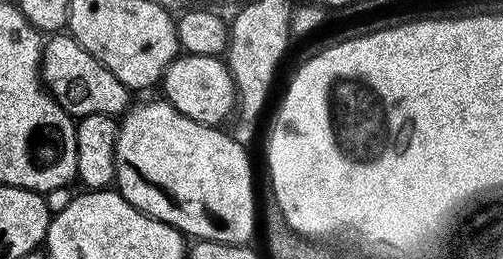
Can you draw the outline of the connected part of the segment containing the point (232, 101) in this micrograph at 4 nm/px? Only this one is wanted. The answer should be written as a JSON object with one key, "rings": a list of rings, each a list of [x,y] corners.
{"rings":[[[188,53],[180,55],[171,62],[171,66],[163,72],[161,82],[162,96],[181,115],[193,119],[197,123],[222,126],[223,120],[237,109],[235,96],[235,80],[227,70],[226,64],[219,57],[206,57]]]}

